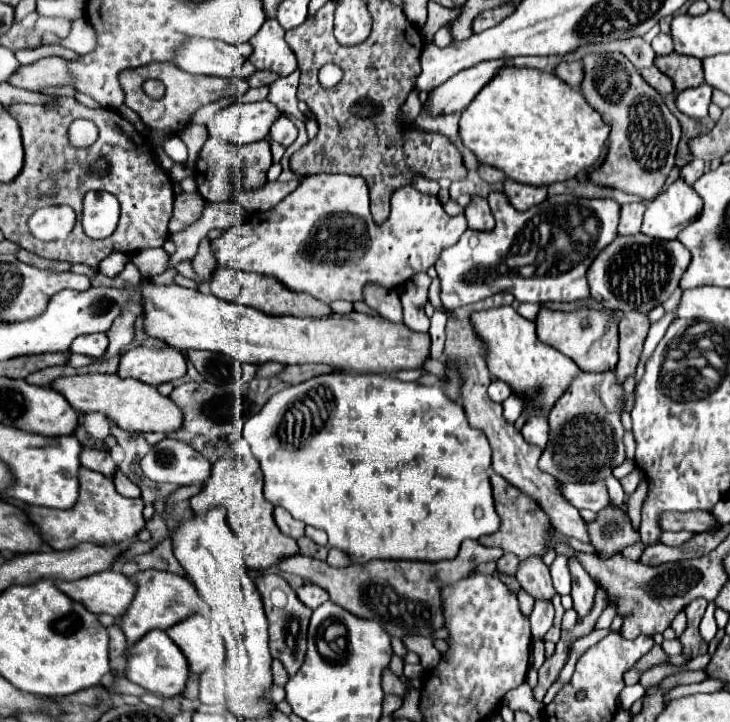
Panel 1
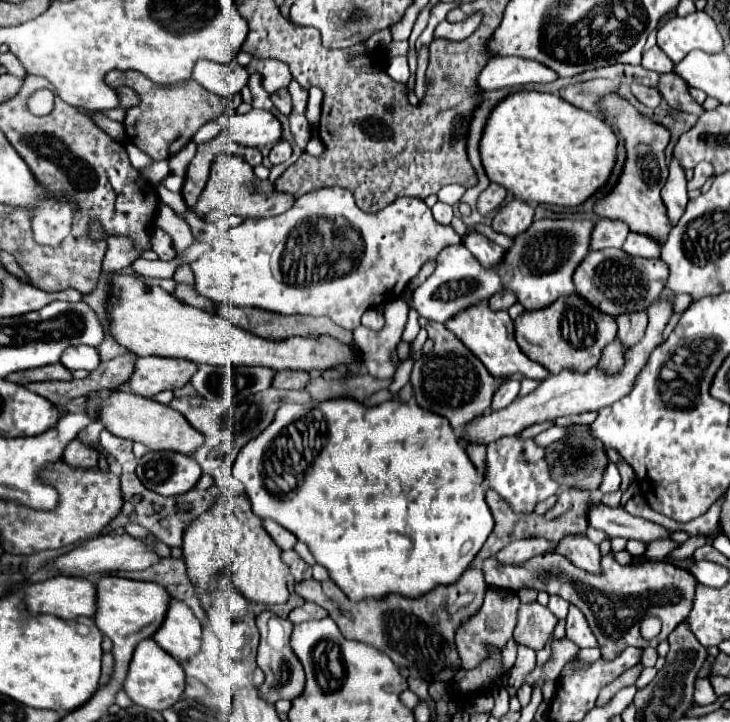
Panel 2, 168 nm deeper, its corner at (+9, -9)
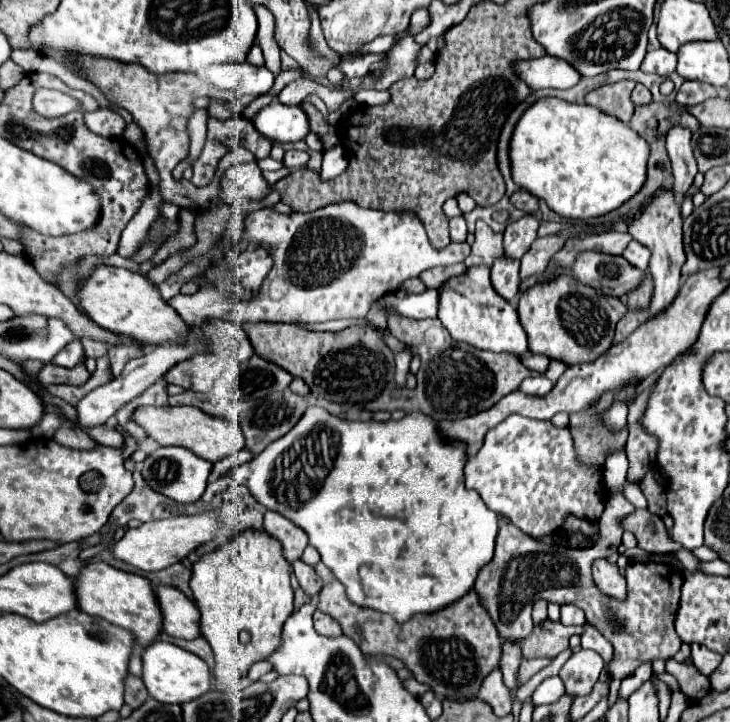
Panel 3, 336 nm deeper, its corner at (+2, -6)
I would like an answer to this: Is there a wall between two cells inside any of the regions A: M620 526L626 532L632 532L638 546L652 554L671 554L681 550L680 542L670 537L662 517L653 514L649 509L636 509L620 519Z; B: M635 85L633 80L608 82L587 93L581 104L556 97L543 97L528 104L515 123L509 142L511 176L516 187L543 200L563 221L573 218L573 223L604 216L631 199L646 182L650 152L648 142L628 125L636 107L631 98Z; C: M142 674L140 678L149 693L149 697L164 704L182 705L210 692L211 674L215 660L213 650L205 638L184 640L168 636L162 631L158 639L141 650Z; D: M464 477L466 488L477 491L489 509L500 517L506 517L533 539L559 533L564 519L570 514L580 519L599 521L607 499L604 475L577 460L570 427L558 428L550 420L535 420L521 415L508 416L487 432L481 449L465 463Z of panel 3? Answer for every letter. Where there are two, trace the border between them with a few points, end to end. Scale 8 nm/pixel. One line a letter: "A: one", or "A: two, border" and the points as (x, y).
A: one
B: two, border (583, 103), (614, 115), (627, 124)
C: two, border (158, 639), (169, 641), (189, 652), (195, 653), (208, 668)
D: one

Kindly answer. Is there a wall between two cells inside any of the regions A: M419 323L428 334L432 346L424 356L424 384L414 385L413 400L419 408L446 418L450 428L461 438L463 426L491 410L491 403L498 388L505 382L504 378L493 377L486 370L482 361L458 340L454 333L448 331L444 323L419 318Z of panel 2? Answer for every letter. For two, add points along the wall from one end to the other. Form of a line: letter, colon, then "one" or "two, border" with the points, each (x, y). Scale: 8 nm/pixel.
A: one

